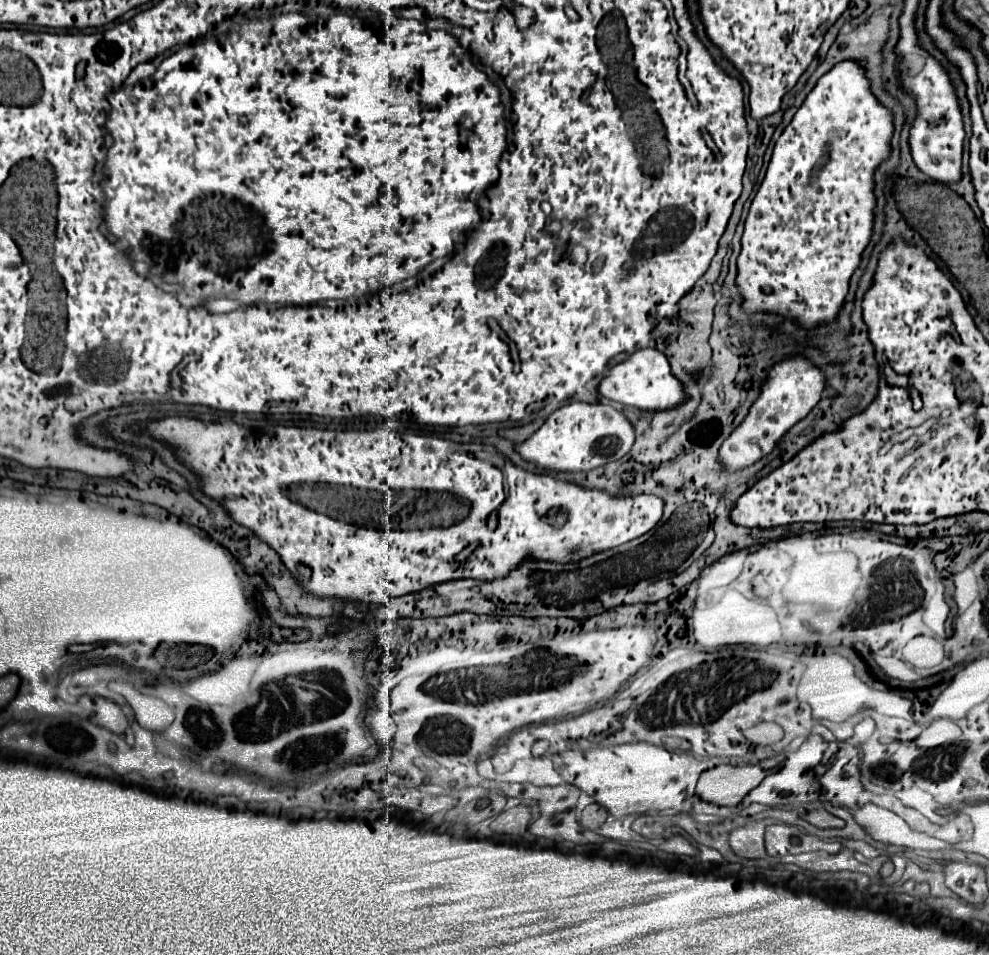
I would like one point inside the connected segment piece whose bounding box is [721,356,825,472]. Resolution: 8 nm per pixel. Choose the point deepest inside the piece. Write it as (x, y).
(794, 385)

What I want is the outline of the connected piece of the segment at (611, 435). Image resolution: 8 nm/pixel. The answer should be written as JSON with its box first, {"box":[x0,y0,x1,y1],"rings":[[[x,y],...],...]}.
{"box":[519,402,635,472],"rings":[[[571,402],[555,410],[527,442],[519,444],[519,454],[543,468],[557,472],[579,472],[621,460],[625,454],[629,454],[633,442],[635,428],[623,412],[605,404]]]}

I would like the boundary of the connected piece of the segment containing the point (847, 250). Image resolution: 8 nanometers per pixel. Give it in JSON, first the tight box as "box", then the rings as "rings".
{"box":[737,60,893,328],"rings":[[[845,60],[819,78],[791,124],[779,136],[765,180],[753,198],[745,222],[743,250],[737,258],[737,286],[743,292],[743,308],[747,312],[777,312],[795,318],[805,328],[835,320],[847,296],[849,278],[857,270],[861,252],[871,238],[875,208],[873,172],[889,156],[891,136],[893,116],[869,92],[869,82],[859,62]]]}

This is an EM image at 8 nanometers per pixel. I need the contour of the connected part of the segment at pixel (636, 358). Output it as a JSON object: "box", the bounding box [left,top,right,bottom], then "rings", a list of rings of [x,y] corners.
{"box":[597,348,687,410],"rings":[[[643,348],[629,354],[623,362],[615,364],[599,382],[597,392],[613,402],[635,406],[641,410],[667,410],[687,400],[683,384],[670,372],[670,364],[664,354],[655,348]]]}

